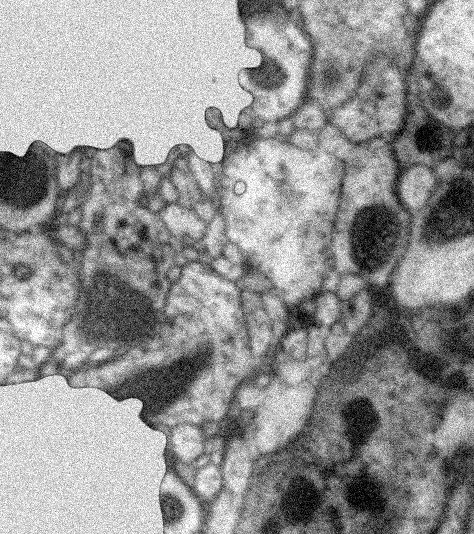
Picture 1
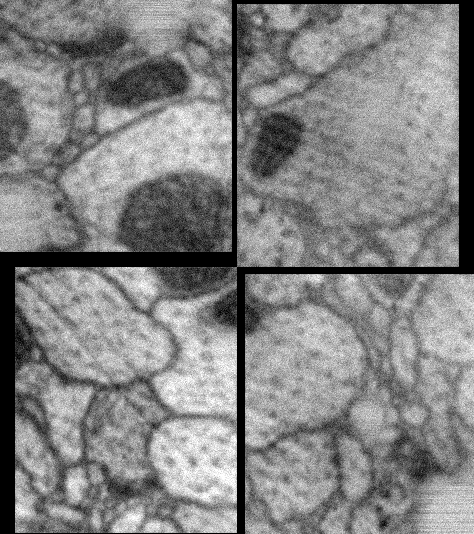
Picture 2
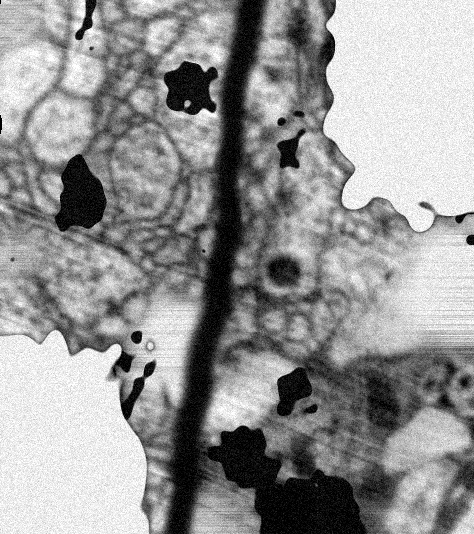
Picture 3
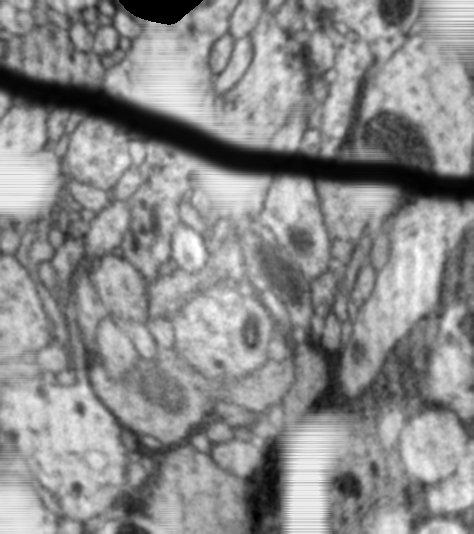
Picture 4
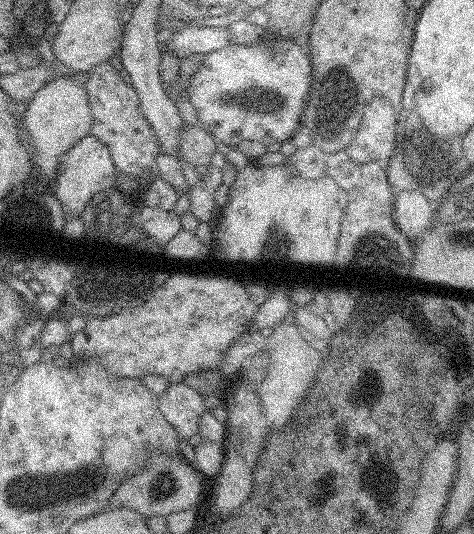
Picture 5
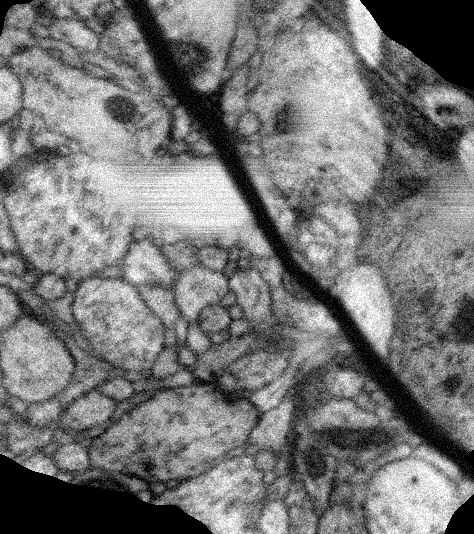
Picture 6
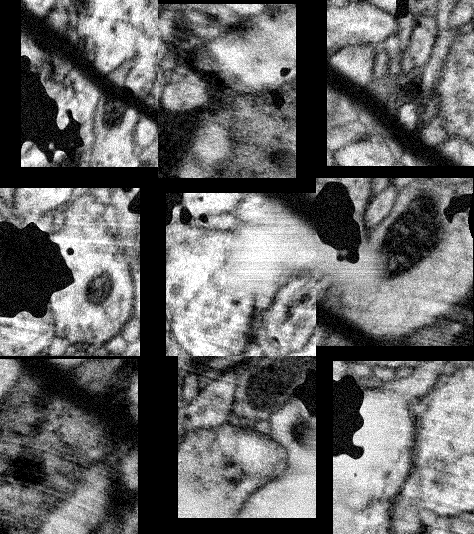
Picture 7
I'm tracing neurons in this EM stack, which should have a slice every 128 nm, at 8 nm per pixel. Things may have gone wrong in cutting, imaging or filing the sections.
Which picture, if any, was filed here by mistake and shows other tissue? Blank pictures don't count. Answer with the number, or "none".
2

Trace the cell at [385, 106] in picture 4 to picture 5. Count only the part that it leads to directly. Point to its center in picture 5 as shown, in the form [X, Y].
[452, 62]

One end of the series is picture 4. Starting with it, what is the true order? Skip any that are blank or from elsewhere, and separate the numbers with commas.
4, 3, 6, 7, 1, 5

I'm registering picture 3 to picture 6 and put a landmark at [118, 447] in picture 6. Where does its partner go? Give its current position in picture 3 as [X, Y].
[34, 224]

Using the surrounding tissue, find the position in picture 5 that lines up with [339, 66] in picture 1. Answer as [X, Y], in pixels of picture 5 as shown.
[343, 86]

